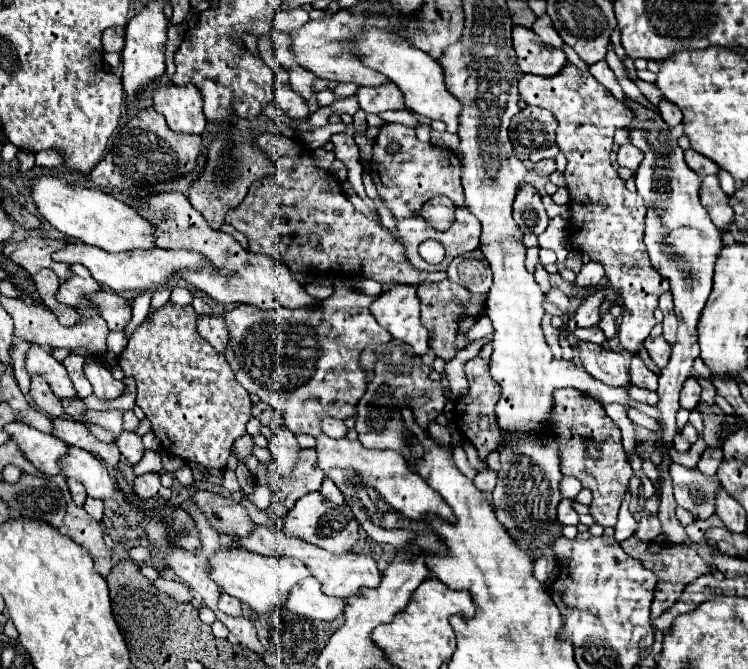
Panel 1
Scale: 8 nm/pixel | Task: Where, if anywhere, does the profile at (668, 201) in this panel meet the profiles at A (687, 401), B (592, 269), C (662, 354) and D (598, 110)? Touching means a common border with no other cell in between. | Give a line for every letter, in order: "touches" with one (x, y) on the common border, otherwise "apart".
A: touches (680, 390)
B: apart
C: touches (669, 357)
D: touches (645, 246)

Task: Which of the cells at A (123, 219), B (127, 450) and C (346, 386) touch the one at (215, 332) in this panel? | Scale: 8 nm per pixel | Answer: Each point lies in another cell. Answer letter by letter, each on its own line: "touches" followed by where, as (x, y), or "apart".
A: apart
B: apart
C: touches (227, 333)

